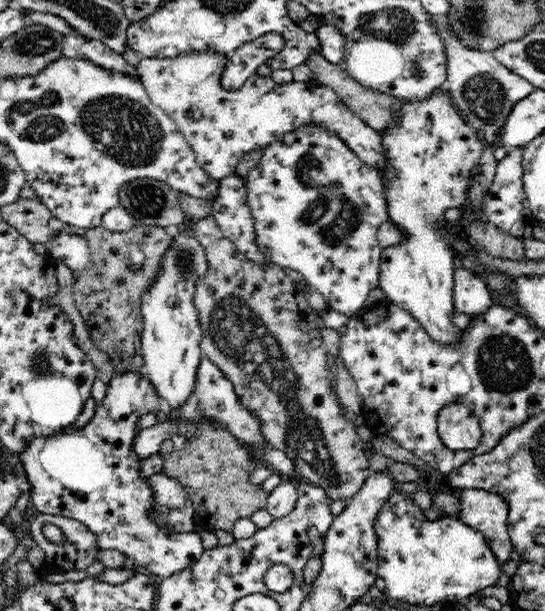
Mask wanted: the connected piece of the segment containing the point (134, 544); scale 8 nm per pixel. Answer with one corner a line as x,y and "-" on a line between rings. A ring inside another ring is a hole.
125,370
123,376
111,380
109,388
107,388
106,396
101,400
101,404
96,406
96,412
94,417
90,420
88,424
80,428
79,430
68,430
61,432
60,434
53,435
50,437
39,437
29,443
27,450
19,453
19,459
23,463
23,470
26,472
27,480
31,483
32,489
30,494
30,499
33,501
34,509
43,514
52,514
59,516
66,516
70,519
75,519
83,523
85,526
89,527
91,532
95,533
97,537
98,545
101,549
111,549
119,550
121,554
125,555
125,558
129,562
134,562
134,569
142,570
148,574
155,574
161,576
163,579
167,577
174,576
175,573
181,572
183,569
190,567
202,556
203,543
201,543
201,537
199,536
199,527
193,531
175,531
173,526
169,523
167,526
159,526
157,522
154,522
154,515
152,510
152,504
154,503
154,492
152,491
151,485
146,480
145,475
141,473
142,462
139,461
139,456
135,455
134,452
134,440
138,436
139,430
137,429
137,422
143,414
147,412
155,413
164,407
164,403
159,399
159,392
155,391
155,386
151,383
151,380
147,379
147,374
143,370

